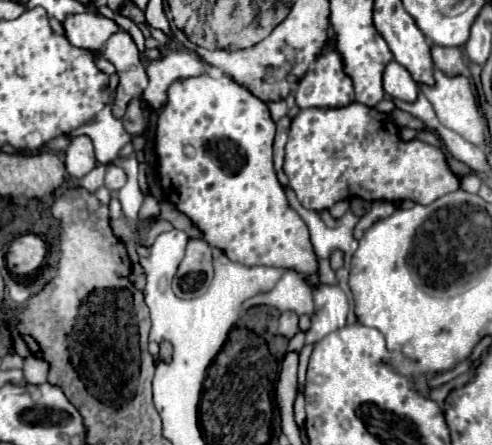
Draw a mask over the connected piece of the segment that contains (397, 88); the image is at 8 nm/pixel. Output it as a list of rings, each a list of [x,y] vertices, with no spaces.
[[[392,60],[384,70],[384,90],[390,98],[404,102],[414,102],[418,96],[418,84],[412,80],[410,72],[396,60]]]

